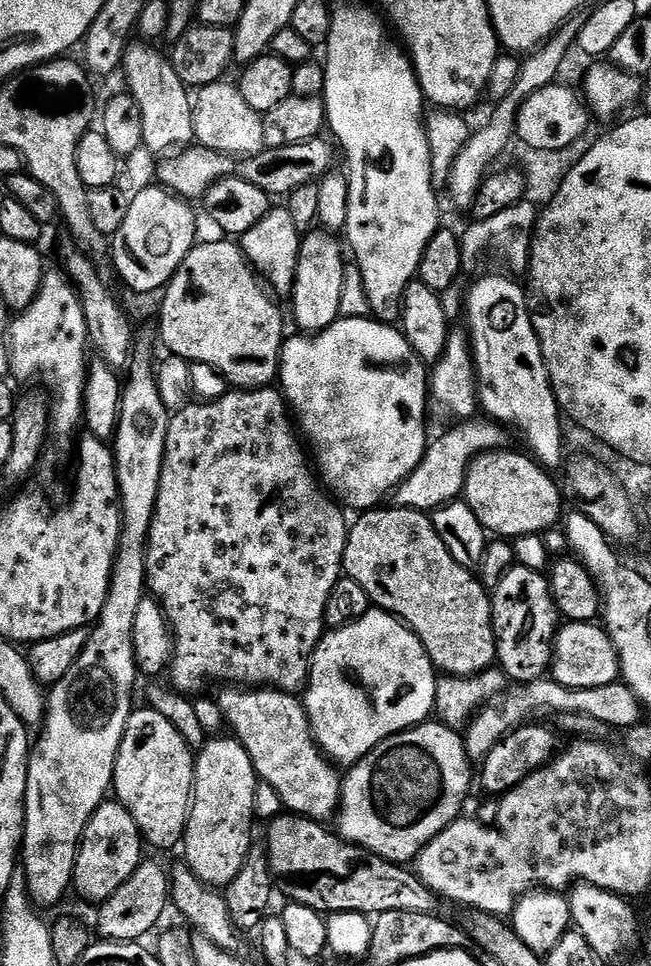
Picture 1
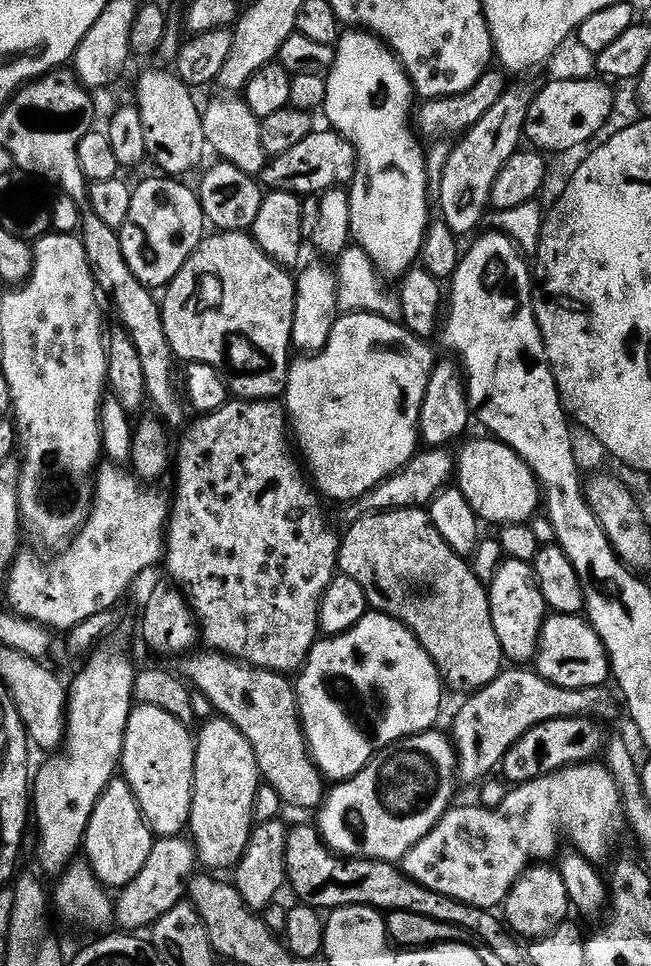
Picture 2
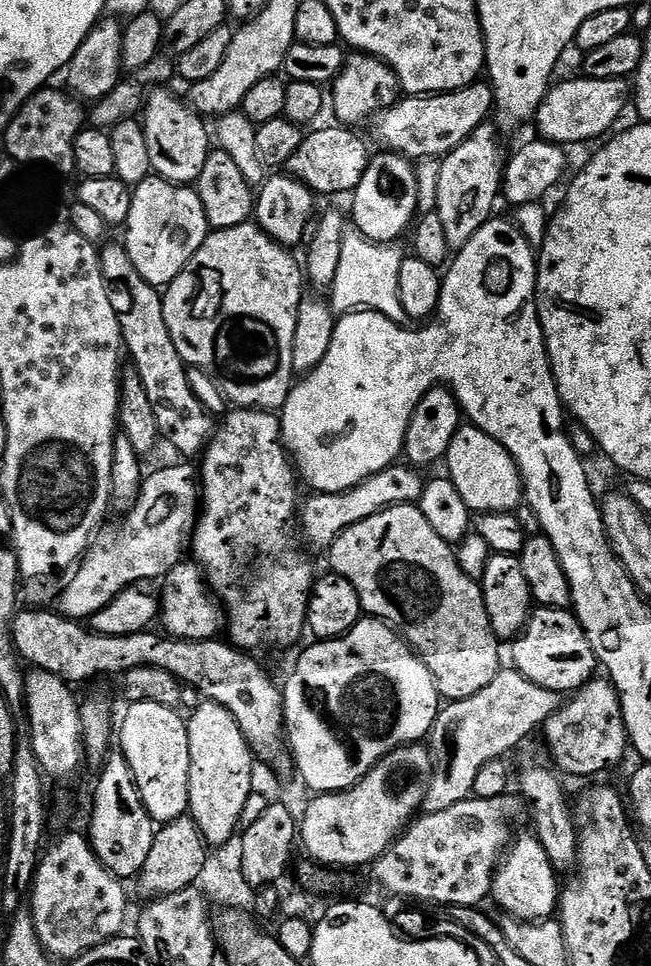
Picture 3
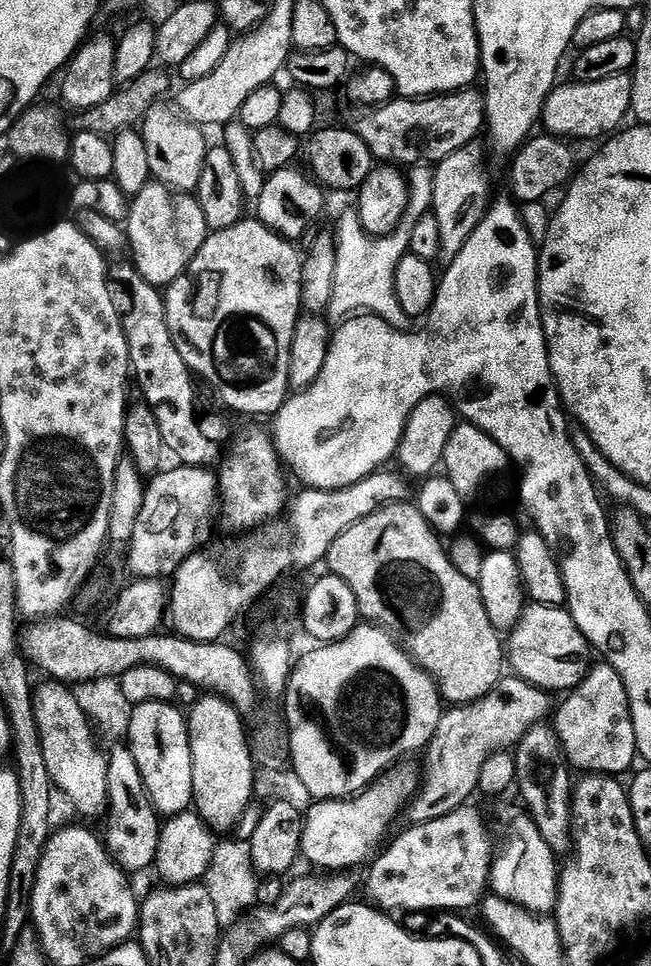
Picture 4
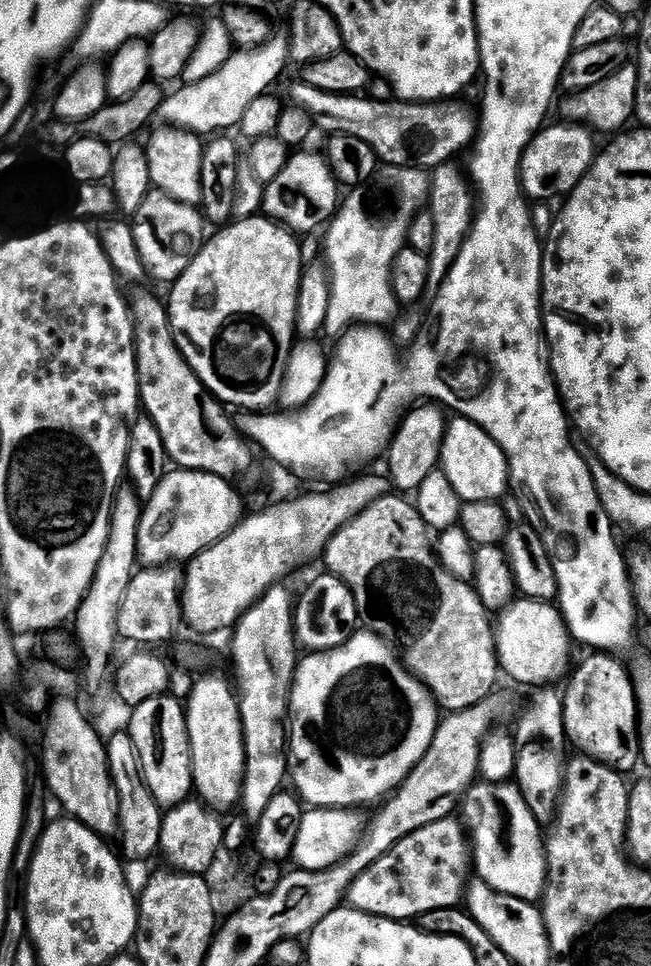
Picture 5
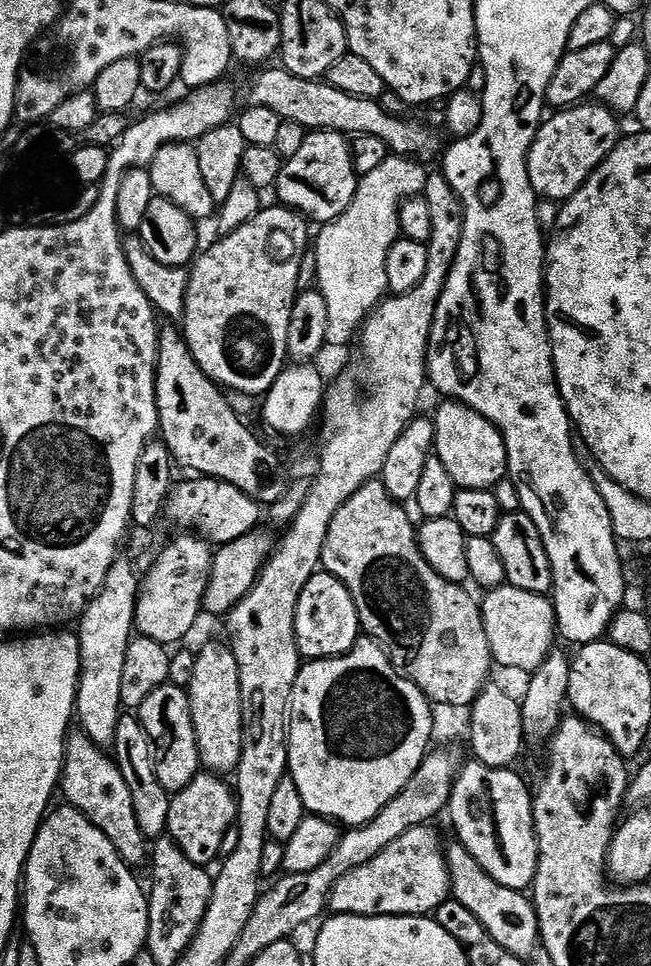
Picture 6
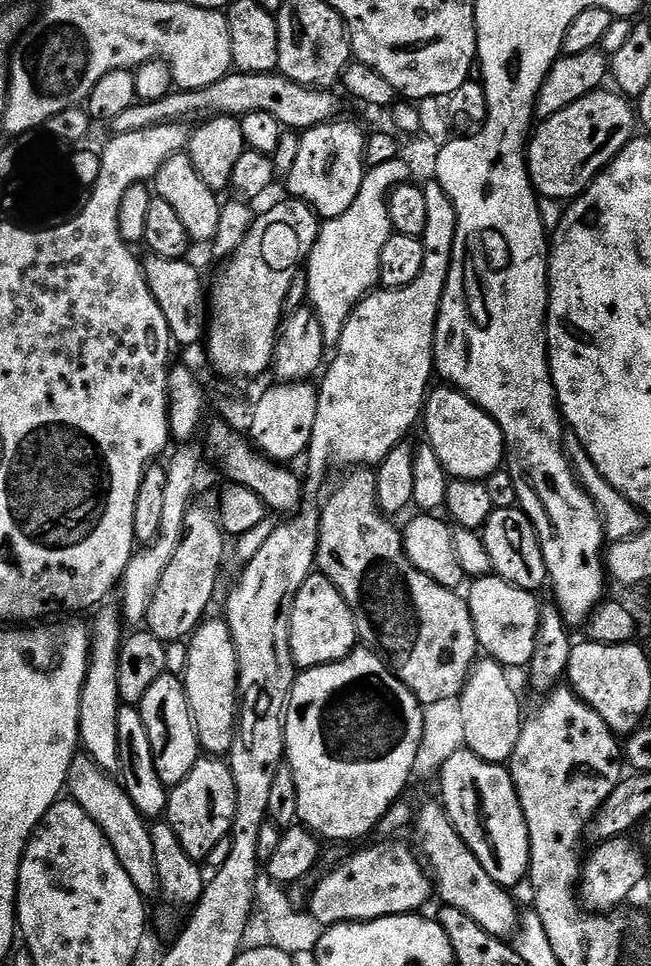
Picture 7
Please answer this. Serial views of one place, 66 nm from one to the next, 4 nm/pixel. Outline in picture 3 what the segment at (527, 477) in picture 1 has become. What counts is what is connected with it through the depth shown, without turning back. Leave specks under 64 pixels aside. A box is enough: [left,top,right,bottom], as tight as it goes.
[446,427,522,514]

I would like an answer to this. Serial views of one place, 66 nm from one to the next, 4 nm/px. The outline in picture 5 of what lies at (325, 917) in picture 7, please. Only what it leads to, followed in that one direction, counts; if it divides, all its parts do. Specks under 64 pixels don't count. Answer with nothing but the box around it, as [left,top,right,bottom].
[346,818,470,922]

